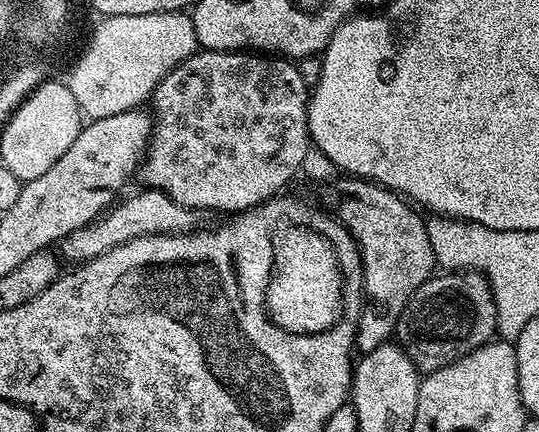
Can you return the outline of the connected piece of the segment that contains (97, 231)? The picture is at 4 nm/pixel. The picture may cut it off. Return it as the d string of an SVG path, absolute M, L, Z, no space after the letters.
M142 189L136 195L131 195L127 200L116 202L102 217L94 223L85 225L73 233L69 233L61 241L63 247L62 258L68 259L71 265L87 263L91 259L109 253L122 243L133 241L137 237L146 235L170 235L172 233L186 233L194 231L200 226L200 216L190 207L177 205L169 196L154 189Z

